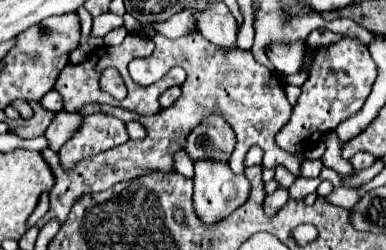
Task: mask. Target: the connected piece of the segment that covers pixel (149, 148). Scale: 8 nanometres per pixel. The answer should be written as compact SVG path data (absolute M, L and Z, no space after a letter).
M193 31L181 39L167 39L163 35L155 35L153 41L157 43L157 53L151 57L135 58L128 65L128 71L135 81L141 86L148 86L161 79L171 67L183 67L187 71L187 79L183 83L181 97L167 109L161 109L155 115L137 115L135 111L111 107L103 103L87 103L79 111L79 115L103 111L111 113L123 121L139 121L147 127L147 139L145 141L129 141L123 147L115 147L111 151L93 155L91 159L83 159L71 169L69 173L61 167L57 153L51 149L43 149L41 155L47 161L47 165L53 171L55 187L51 189L51 207L45 213L43 219L37 221L37 229L41 229L51 219L57 219L61 225L65 223L75 199L79 195L89 191L105 191L113 187L119 181L129 181L139 175L147 175L147 171L173 171L171 159L179 147L183 147L187 135L191 133L191 127L199 123L199 119L205 119L207 115L223 115L225 121L235 131L235 151L233 151L229 166L234 173L243 173L243 159L251 145L259 145L263 149L263 167L275 168L277 165L285 165L299 177L299 165L305 159L303 154L290 154L275 145L275 135L281 127L289 123L291 117L291 105L285 97L285 91L279 83L279 79L261 63L257 63L251 55L251 51L219 51L213 43L207 43L199 31Z

